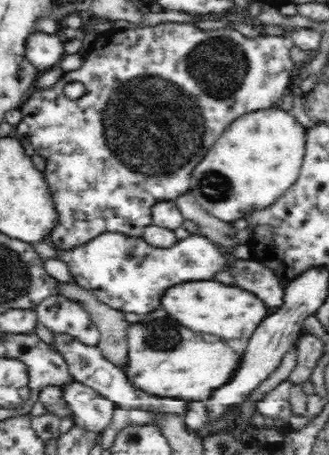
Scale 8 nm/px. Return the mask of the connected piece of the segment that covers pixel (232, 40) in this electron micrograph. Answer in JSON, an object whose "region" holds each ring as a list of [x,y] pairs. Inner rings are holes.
{"region":[[[164,22],[156,26],[144,26],[104,31],[95,36],[93,43],[83,54],[82,65],[78,70],[63,72],[54,86],[42,90],[33,89],[26,101],[18,109],[22,118],[16,125],[16,136],[27,136],[33,145],[35,154],[44,159],[44,174],[60,211],[60,224],[50,236],[58,252],[68,252],[84,247],[103,232],[122,232],[128,236],[140,237],[142,229],[153,224],[153,206],[162,201],[175,201],[178,196],[189,192],[190,171],[195,164],[210,150],[220,135],[237,118],[257,111],[279,108],[282,98],[288,92],[286,84],[293,68],[294,60],[290,56],[290,48],[295,44],[290,36],[260,35],[248,38],[234,28],[216,28],[216,30],[199,29],[192,23]],[[70,81],[82,82],[85,88],[80,98],[67,98],[64,85]]]}

